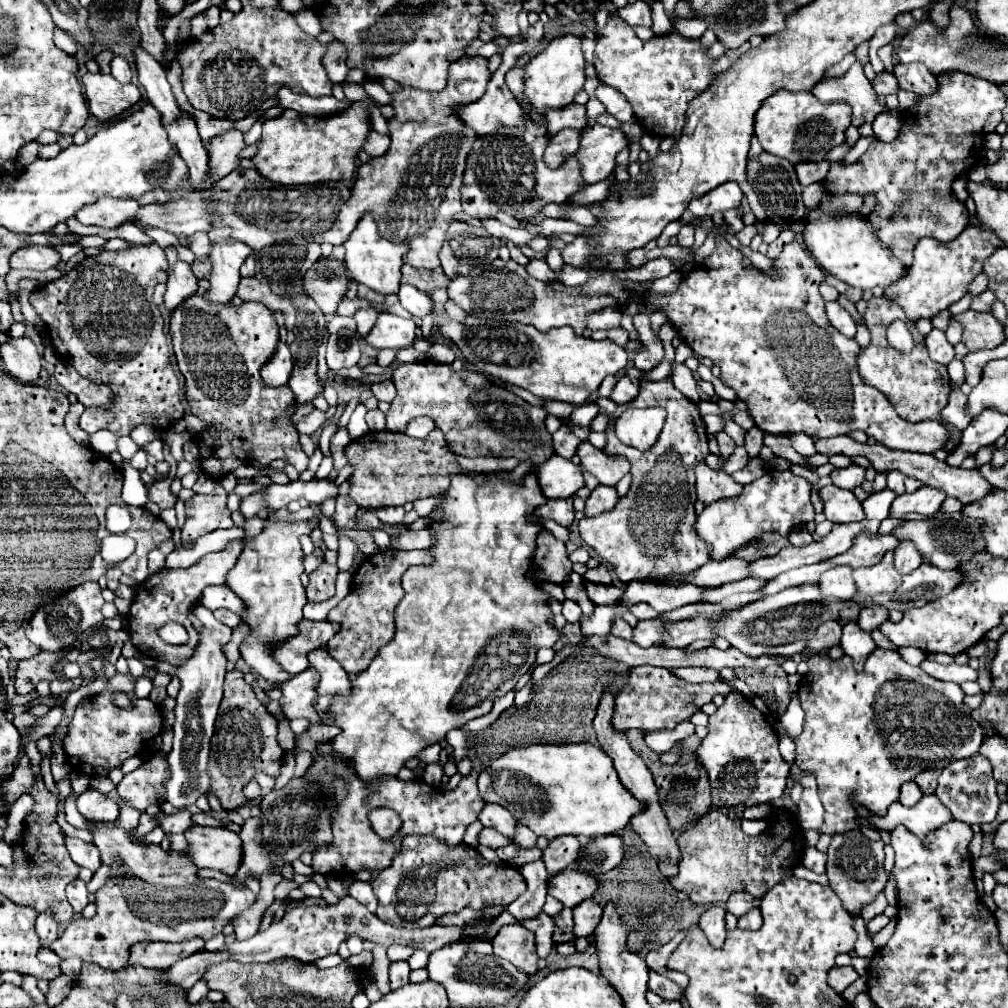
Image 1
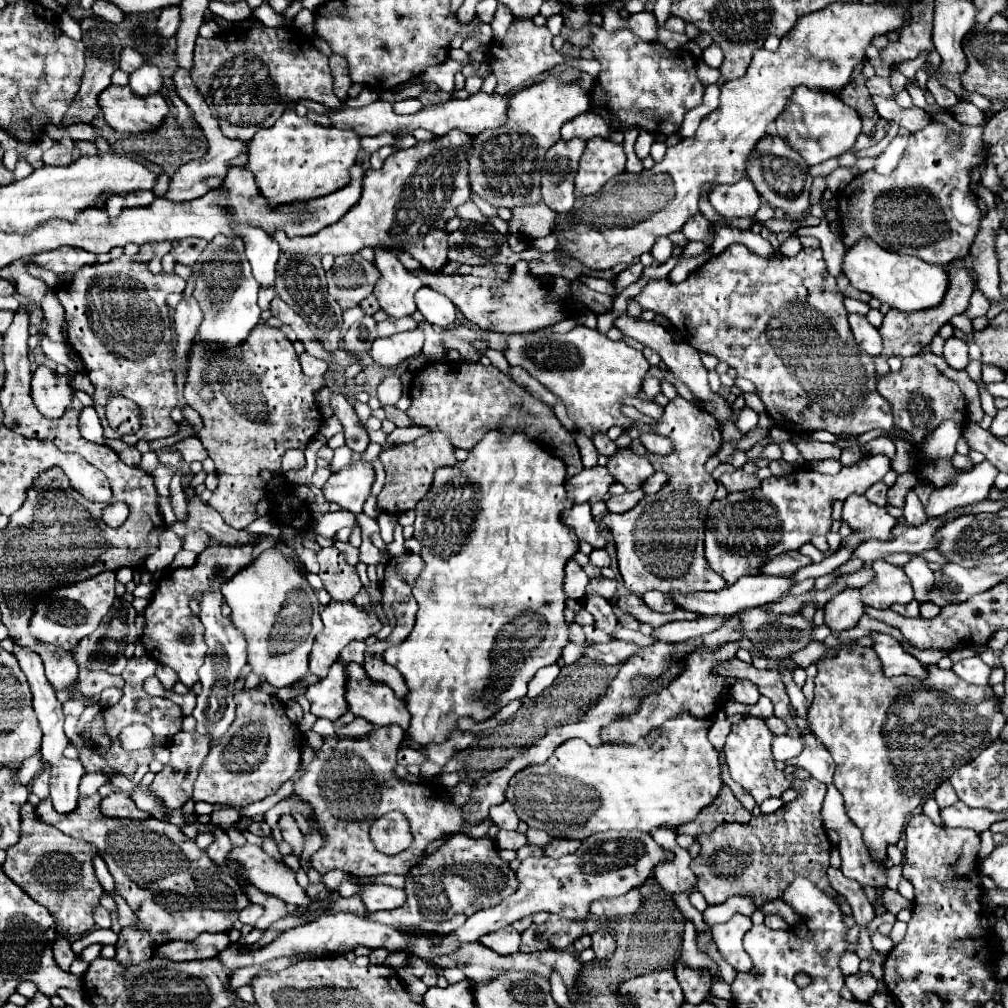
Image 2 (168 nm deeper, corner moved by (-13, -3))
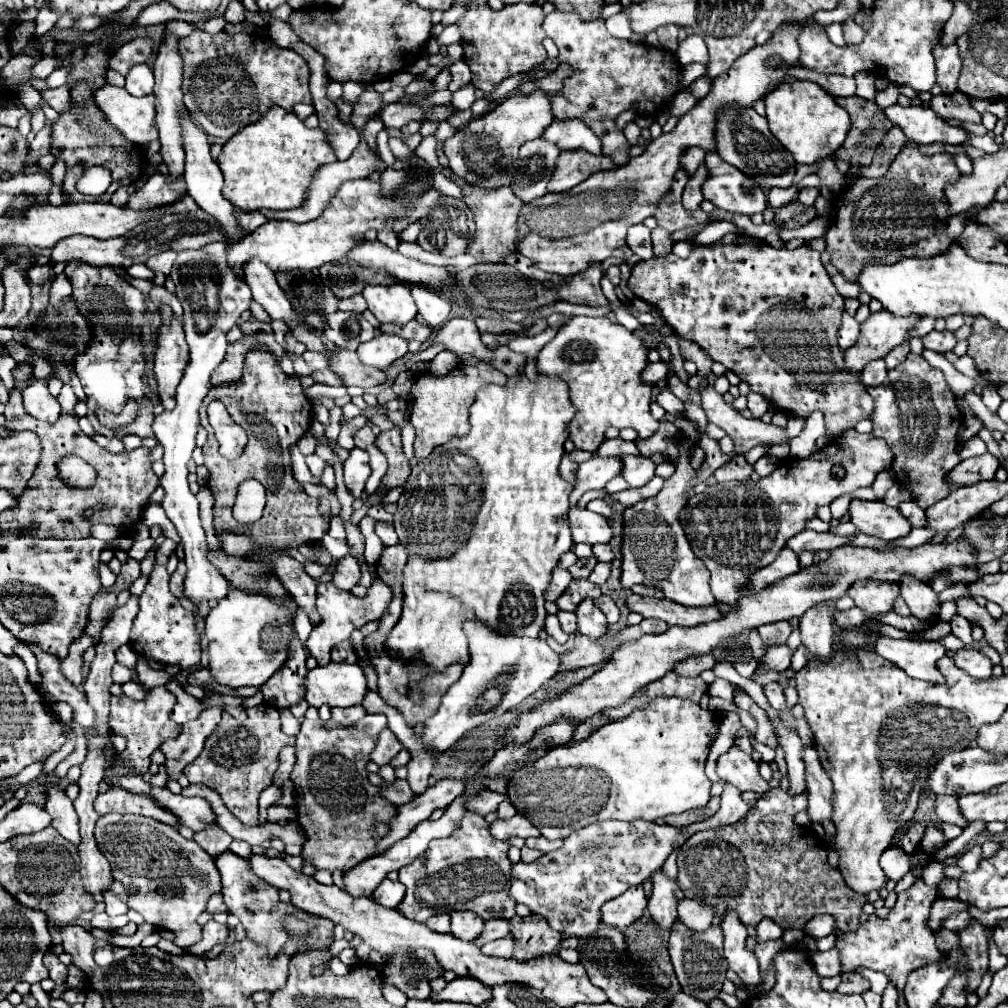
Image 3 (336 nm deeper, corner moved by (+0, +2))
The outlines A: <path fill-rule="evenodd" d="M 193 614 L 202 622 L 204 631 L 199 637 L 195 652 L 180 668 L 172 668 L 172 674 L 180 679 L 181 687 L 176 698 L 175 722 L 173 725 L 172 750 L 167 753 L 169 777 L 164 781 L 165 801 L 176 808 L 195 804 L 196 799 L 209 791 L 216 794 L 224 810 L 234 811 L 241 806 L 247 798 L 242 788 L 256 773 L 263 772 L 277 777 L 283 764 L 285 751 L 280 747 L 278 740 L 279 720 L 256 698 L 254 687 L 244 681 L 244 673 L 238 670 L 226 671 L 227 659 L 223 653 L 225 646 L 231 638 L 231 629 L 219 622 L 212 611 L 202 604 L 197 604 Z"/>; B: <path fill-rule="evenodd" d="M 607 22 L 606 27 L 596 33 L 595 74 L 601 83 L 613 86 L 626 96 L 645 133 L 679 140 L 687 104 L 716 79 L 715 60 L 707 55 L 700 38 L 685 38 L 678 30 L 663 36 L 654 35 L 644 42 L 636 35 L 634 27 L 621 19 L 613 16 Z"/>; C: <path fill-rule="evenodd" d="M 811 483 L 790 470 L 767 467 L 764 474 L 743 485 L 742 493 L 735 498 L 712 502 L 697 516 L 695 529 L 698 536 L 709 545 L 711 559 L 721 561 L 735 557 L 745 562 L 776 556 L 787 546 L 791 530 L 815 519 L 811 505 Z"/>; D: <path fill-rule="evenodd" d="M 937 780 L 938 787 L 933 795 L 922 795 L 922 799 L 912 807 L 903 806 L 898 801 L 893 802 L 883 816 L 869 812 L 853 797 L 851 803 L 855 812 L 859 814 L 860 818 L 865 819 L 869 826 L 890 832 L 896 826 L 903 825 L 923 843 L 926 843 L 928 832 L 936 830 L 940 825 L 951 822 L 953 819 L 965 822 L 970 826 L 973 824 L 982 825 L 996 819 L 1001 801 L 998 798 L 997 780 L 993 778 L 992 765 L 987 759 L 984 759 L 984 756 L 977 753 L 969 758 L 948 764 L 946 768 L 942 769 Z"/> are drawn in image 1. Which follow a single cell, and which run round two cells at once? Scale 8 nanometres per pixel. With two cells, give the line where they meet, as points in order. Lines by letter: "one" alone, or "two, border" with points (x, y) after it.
A: two, border (226, 671), (222, 682), (222, 697), (219, 702), (210, 739), (207, 762), (209, 790)
B: one
C: two, border (786, 537), (777, 531), (761, 532), (742, 547), (738, 547), (731, 556)
D: two, border (933, 795), (948, 810), (952, 819)

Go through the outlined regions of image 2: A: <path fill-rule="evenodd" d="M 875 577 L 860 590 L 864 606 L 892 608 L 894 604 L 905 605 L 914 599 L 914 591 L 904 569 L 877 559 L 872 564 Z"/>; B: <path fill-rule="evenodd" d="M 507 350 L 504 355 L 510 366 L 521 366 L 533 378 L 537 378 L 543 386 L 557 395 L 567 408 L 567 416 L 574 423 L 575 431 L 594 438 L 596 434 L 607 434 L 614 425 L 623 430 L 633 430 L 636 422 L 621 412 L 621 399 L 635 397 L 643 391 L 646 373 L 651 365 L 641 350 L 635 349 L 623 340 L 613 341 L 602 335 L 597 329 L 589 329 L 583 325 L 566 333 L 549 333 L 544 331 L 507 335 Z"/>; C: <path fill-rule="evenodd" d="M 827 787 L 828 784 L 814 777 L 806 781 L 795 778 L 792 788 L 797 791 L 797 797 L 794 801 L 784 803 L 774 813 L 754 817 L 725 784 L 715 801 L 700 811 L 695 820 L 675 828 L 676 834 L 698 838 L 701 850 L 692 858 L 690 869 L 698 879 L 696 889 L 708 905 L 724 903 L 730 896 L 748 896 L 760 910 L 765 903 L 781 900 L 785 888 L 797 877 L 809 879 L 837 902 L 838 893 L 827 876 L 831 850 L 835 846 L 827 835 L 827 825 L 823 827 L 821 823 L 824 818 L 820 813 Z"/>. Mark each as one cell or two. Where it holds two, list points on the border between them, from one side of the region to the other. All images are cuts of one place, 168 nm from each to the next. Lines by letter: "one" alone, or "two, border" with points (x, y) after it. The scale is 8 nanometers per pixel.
A: one
B: one
C: two, border (753, 816), (746, 822), (723, 822), (712, 831), (703, 833), (698, 838)

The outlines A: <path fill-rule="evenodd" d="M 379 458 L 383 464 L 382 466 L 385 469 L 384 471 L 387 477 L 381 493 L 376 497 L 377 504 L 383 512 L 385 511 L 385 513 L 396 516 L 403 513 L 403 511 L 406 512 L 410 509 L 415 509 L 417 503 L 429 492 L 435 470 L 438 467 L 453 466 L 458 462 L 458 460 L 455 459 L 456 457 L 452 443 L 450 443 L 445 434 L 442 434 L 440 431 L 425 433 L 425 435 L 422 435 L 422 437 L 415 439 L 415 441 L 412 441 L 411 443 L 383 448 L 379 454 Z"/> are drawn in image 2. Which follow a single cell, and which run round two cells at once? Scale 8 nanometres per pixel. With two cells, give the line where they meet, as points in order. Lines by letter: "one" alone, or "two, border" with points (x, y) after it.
A: one

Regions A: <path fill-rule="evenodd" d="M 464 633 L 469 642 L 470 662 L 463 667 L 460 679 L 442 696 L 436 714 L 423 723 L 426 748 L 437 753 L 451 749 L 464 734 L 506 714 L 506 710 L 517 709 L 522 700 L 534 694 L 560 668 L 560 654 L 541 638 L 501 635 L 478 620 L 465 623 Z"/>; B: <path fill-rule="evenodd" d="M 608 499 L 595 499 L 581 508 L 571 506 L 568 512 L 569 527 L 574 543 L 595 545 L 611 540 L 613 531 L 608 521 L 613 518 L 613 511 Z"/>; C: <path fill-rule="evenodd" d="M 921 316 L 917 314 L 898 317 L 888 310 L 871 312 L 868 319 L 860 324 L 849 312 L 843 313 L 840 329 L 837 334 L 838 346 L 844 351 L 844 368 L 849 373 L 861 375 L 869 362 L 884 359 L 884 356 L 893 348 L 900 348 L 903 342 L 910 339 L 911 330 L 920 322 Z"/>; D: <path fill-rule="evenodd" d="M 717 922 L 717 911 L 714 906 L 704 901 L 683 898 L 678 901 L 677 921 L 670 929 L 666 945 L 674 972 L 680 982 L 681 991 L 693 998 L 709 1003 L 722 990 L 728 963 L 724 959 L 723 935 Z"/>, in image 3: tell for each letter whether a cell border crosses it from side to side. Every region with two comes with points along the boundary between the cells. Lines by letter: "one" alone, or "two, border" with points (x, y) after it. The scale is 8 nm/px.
A: one
B: two, border (585, 509), (597, 512), (608, 520)
C: two, border (861, 324), (855, 343), (844, 351)
D: two, border (677, 921), (695, 931), (703, 931), (713, 923), (716, 923)

